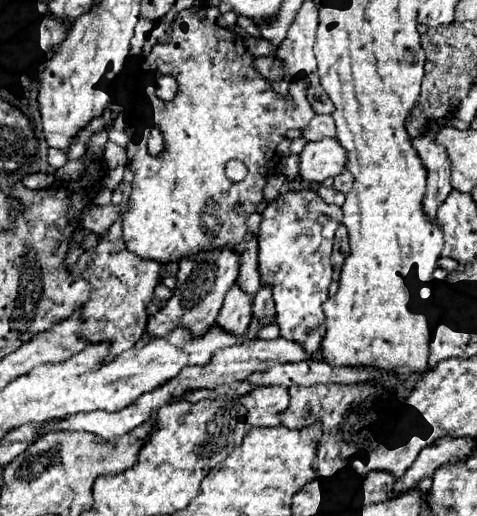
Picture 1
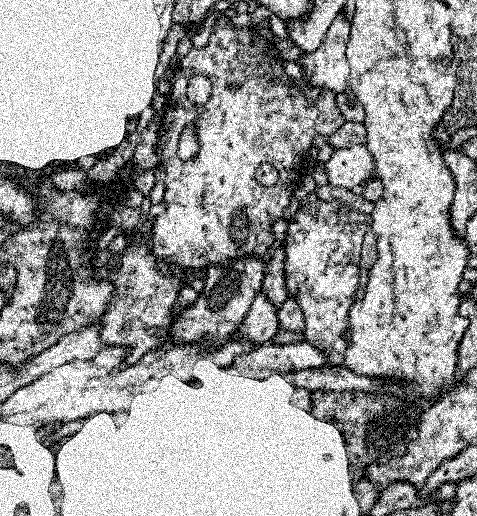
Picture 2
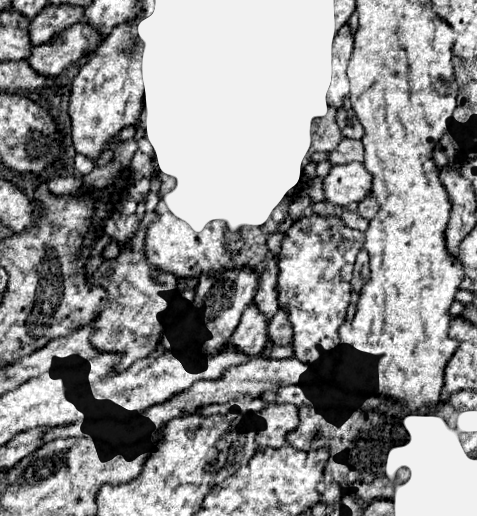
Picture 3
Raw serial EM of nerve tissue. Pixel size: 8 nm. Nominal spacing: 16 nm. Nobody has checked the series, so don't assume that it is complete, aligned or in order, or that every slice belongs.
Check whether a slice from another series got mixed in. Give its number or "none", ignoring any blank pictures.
none

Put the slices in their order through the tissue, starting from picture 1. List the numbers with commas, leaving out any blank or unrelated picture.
1, 3, 2

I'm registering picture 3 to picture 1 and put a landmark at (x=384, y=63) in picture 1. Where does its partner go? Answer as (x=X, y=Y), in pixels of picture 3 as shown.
(x=418, y=92)

